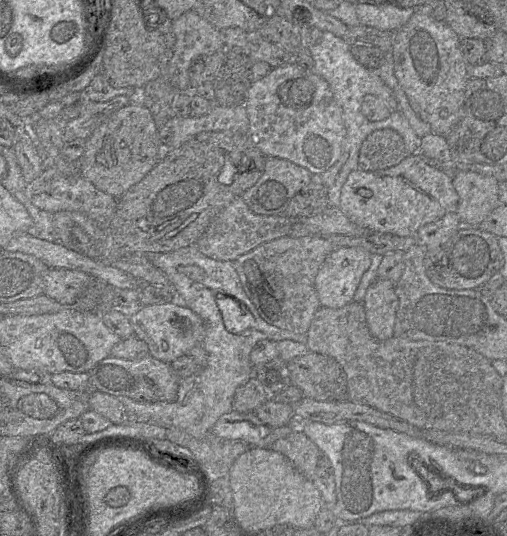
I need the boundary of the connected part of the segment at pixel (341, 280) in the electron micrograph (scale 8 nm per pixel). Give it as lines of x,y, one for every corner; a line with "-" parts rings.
360,247
334,248
315,278
321,307
338,309
352,302
371,259
372,254

